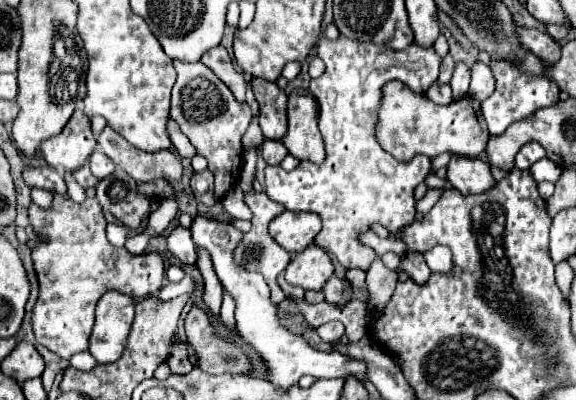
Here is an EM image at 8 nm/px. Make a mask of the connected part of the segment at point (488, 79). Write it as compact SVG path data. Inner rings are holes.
M480 61L474 63L472 67L472 83L470 83L470 97L484 101L486 97L490 97L494 93L494 75L492 69Z

